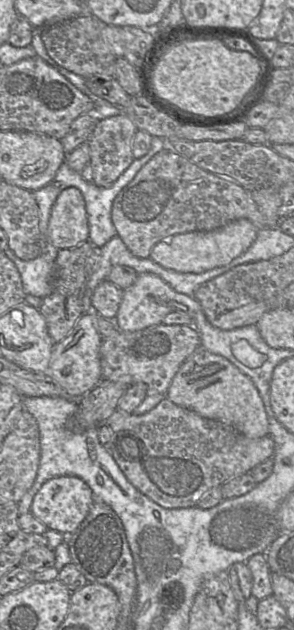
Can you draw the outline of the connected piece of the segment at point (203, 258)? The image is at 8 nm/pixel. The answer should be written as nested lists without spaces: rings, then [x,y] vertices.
[[[240,218],[212,231],[175,234],[156,243],[149,258],[166,269],[181,273],[203,273],[225,266],[244,253],[255,241],[258,230],[251,221]]]

